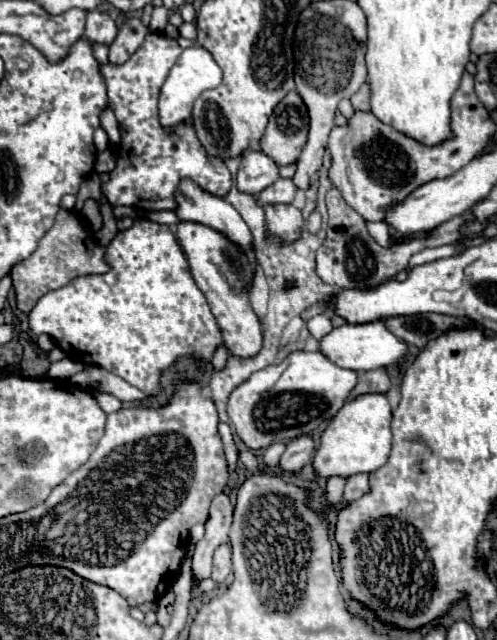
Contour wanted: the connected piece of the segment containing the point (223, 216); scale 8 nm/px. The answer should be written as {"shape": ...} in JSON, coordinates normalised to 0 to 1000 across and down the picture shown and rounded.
{"shape":[[[370,280],[362,286],[362,302],[354,305],[358,327],[354,336],[370,345],[394,345],[451,364],[459,377],[483,386],[483,392],[507,392],[507,364],[483,333],[443,308],[406,298],[386,283]]]}

